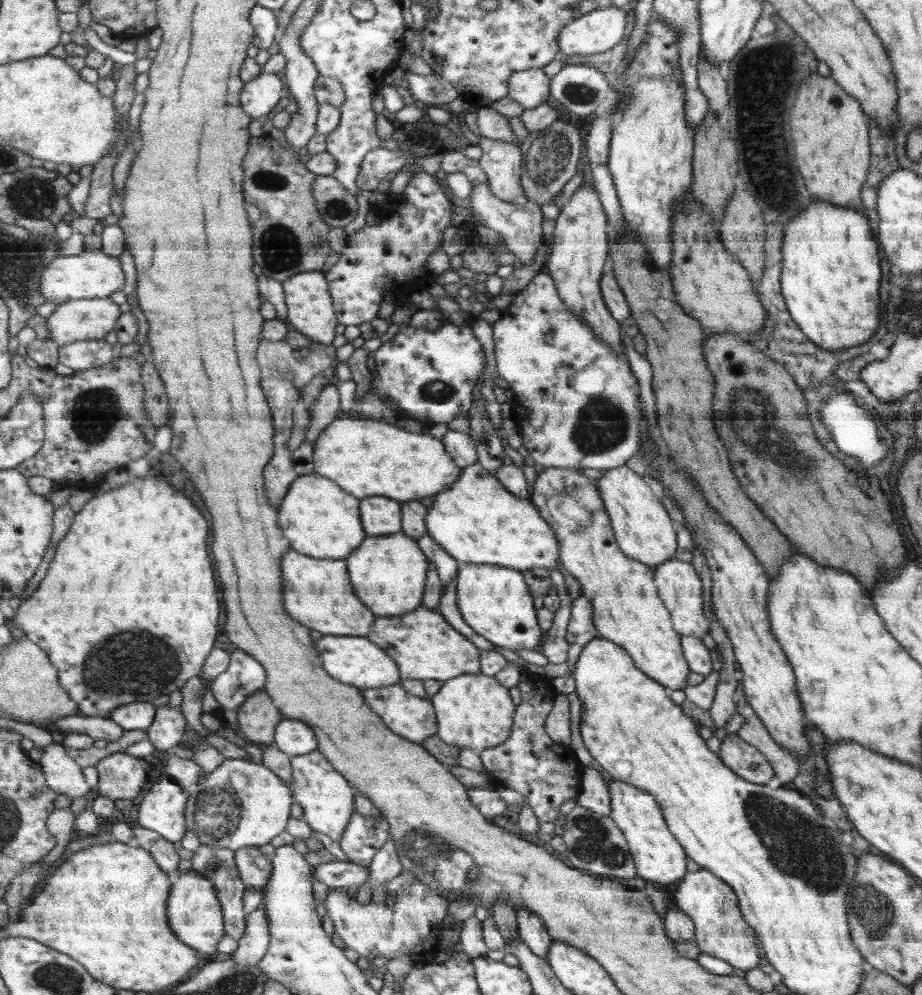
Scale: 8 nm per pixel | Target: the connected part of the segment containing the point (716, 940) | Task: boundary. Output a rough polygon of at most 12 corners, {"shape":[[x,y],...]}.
{"shape":[[686,872],[672,905],[694,923],[702,953],[744,971],[758,966],[754,928],[733,888]]}

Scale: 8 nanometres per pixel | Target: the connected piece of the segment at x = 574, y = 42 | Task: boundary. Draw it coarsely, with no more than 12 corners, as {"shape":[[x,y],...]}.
{"shape":[[610,6],[574,19],[562,32],[566,56],[620,44],[627,8]]}

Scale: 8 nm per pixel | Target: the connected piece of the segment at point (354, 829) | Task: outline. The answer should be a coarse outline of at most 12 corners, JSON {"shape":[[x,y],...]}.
{"shape":[[354,812],[340,848],[368,867],[389,842],[384,816]]}

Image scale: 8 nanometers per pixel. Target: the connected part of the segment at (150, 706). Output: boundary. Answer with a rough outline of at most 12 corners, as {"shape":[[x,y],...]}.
{"shape":[[153,702],[112,711],[126,730],[146,729],[157,719]]}

